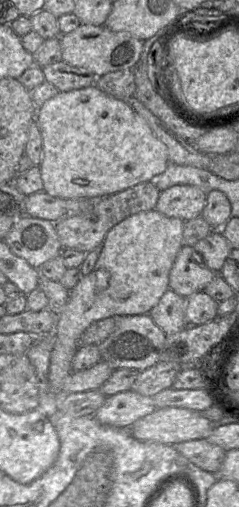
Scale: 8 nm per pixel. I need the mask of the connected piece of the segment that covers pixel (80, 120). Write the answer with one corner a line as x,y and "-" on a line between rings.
95,84
87,87
60,91
49,98
37,109
37,124
39,126
43,140
43,157
39,165
43,190
52,196
60,198
79,198
79,197
103,197
115,192
120,192
131,186
144,181
150,181
156,175
162,173
169,164
168,151
166,145
153,133
147,122
123,99
111,96

